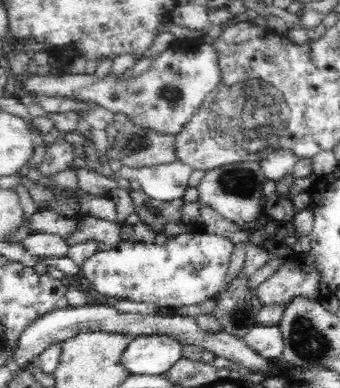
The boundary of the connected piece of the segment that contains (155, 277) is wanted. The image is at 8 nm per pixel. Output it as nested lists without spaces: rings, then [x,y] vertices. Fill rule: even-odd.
[[[196,228],[171,237],[165,244],[121,240],[116,247],[89,257],[82,271],[101,295],[175,309],[216,297],[227,277],[234,246],[230,240],[217,241],[215,235],[201,233]]]

